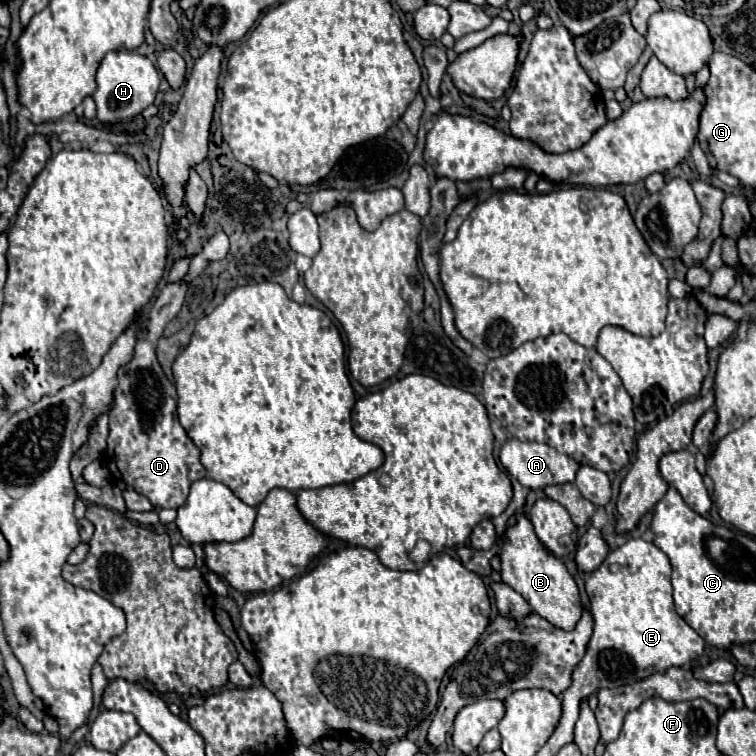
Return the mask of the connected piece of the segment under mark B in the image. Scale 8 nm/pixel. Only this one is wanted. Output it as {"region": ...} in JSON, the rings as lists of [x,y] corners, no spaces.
{"region":[[[522,516],[516,522],[516,526],[506,530],[500,558],[502,558],[502,572],[500,572],[502,582],[514,588],[530,604],[532,612],[546,618],[560,630],[572,630],[578,624],[582,616],[578,586],[570,576],[570,572],[566,570],[566,566],[542,546],[538,536],[534,534],[532,522],[526,516]]]}

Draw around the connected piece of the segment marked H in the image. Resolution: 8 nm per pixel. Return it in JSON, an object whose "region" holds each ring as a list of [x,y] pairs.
{"region":[[[126,50],[108,52],[98,66],[96,92],[92,94],[96,102],[96,110],[98,110],[98,120],[106,124],[132,120],[154,102],[158,86],[160,86],[158,70],[146,56],[136,54],[136,52],[126,52]]]}

